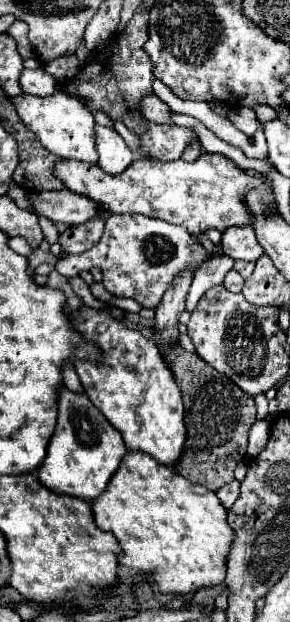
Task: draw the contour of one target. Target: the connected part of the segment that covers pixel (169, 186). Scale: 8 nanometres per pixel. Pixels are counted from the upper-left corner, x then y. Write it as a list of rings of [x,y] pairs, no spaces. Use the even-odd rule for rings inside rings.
[[[209,152],[201,154],[201,158],[191,164],[185,160],[133,160],[131,166],[117,176],[105,174],[97,164],[59,160],[55,162],[55,176],[67,190],[87,196],[107,214],[143,214],[149,218],[159,218],[169,224],[185,226],[191,236],[199,236],[209,228],[225,232],[231,226],[251,224],[253,216],[243,204],[243,196],[261,184],[261,178],[243,174],[243,170],[229,158]]]

